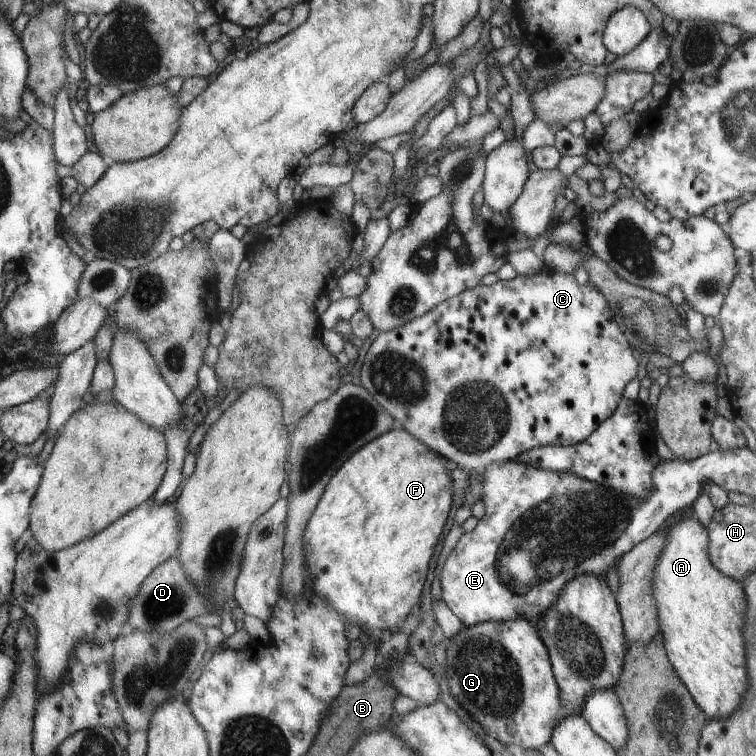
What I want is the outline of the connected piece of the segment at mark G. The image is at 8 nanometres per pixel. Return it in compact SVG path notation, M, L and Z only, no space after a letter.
M523 618L508 620L507 622L480 622L470 626L462 626L459 630L459 634L455 638L448 638L447 646L445 646L445 678L447 678L447 688L449 688L449 694L456 699L457 704L495 740L499 742L505 742L505 744L517 744L521 748L527 750L538 750L541 746L545 746L550 741L552 732L555 730L555 726L562 718L559 708L561 708L561 702L559 702L559 685L557 684L555 673L552 671L551 657L548 655L548 648L541 640L536 628Z

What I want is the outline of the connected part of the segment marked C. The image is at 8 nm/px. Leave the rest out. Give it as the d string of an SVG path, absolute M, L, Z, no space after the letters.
M537 271L533 276L517 276L511 280L499 280L491 286L477 285L464 290L451 299L433 307L431 312L409 320L403 326L392 331L375 333L369 348L365 351L360 367L360 383L363 388L394 418L396 425L412 433L427 448L457 467L473 470L479 474L494 463L511 461L521 452L541 445L571 446L587 439L605 419L615 411L620 402L621 390L637 372L637 360L631 354L631 348L624 334L613 320L613 314L607 307L607 298L591 282L575 282L573 275L555 271Z

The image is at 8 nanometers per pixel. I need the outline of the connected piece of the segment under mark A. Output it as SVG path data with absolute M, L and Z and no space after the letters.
M694 515L669 526L668 543L653 575L653 597L668 659L689 692L693 692L693 700L711 718L713 714L731 714L745 692L741 638L745 598L743 583L725 576L712 563L708 544L707 528Z

